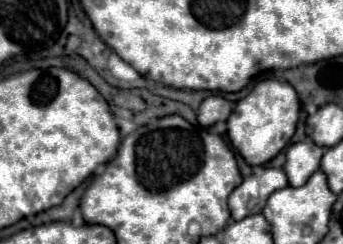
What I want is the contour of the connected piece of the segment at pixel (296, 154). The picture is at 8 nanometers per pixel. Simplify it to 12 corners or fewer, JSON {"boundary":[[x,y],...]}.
{"boundary":[[309,137],[287,149],[289,185],[305,185],[319,169],[323,147]]}

